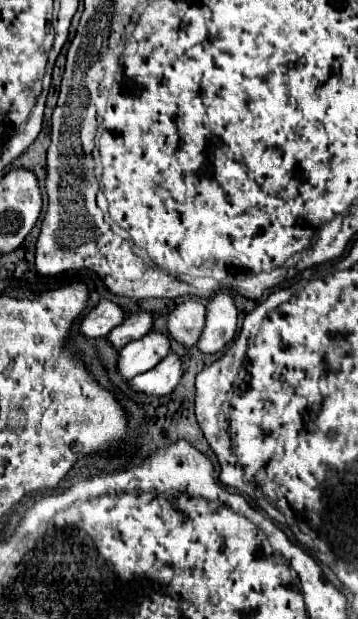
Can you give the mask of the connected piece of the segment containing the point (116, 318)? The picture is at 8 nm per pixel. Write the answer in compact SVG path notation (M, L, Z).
M100 300L98 306L84 316L80 324L80 332L88 338L104 338L118 324L122 324L124 318L126 318L126 310L120 304L112 300Z

